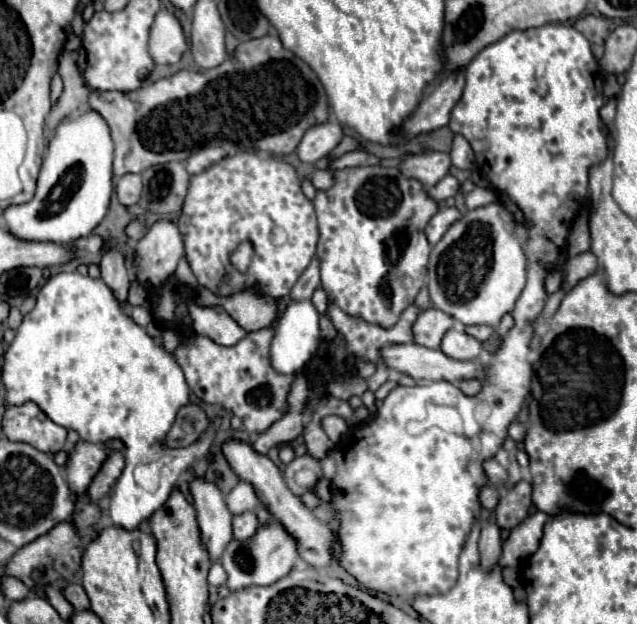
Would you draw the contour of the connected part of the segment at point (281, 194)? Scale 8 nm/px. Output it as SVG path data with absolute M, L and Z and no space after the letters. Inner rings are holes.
M256 151L224 157L202 173L192 175L178 227L184 235L186 259L192 273L202 287L218 295L224 295L224 291L232 295L258 283L262 293L282 299L308 267L318 243L316 211L312 201L302 193L296 169L282 159L260 157ZM240 241L252 241L254 245L248 275L240 275L228 267L228 253ZM224 277L228 277L228 283L222 283Z

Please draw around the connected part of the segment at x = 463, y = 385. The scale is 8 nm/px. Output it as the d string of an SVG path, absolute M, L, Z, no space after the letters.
M478 379L460 381L460 383L456 383L456 387L458 387L464 395L468 395L468 397L476 397L476 395L482 391L482 383L480 383Z

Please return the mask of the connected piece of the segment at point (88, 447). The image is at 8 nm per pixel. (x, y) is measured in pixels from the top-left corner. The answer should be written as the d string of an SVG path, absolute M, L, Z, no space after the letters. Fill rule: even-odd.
M78 441L74 445L74 449L68 453L66 479L76 497L82 497L86 493L86 487L96 477L96 473L100 471L106 459L108 453L100 445L84 443L84 441Z

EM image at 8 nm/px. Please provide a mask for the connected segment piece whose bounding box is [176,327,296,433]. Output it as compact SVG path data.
M260 329L248 333L234 347L220 347L212 339L192 335L192 343L180 345L176 361L180 363L192 393L204 403L218 405L240 417L248 433L264 433L272 423L280 421L288 411L288 391L296 379L294 375L276 373L270 363L270 343L274 329Z

